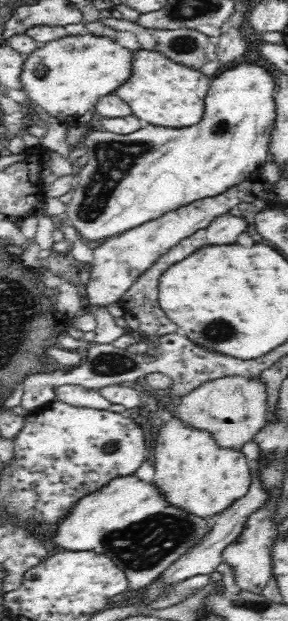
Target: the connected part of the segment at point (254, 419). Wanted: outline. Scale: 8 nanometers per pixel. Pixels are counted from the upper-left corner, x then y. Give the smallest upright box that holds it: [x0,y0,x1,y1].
[176,376,269,449]

